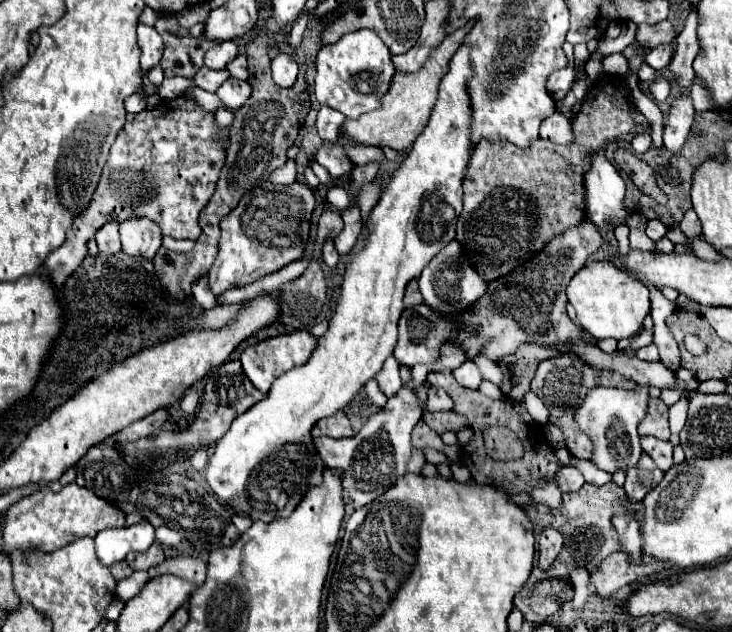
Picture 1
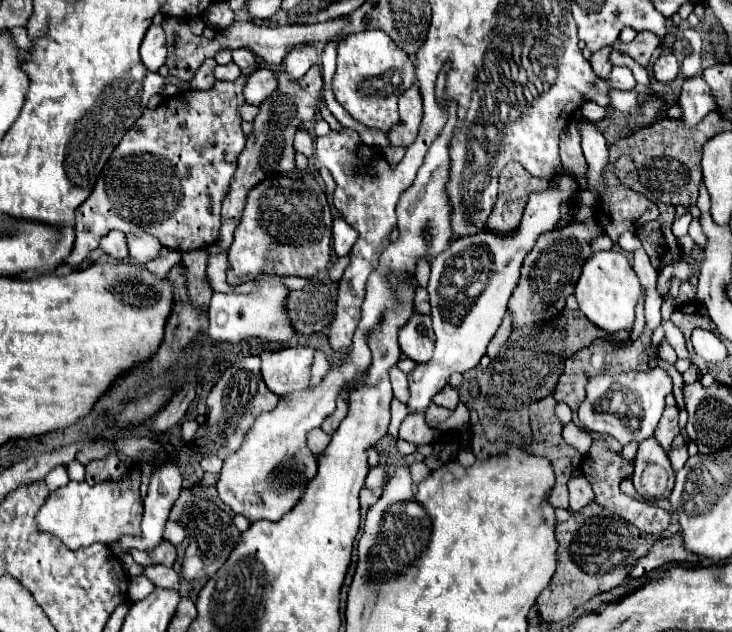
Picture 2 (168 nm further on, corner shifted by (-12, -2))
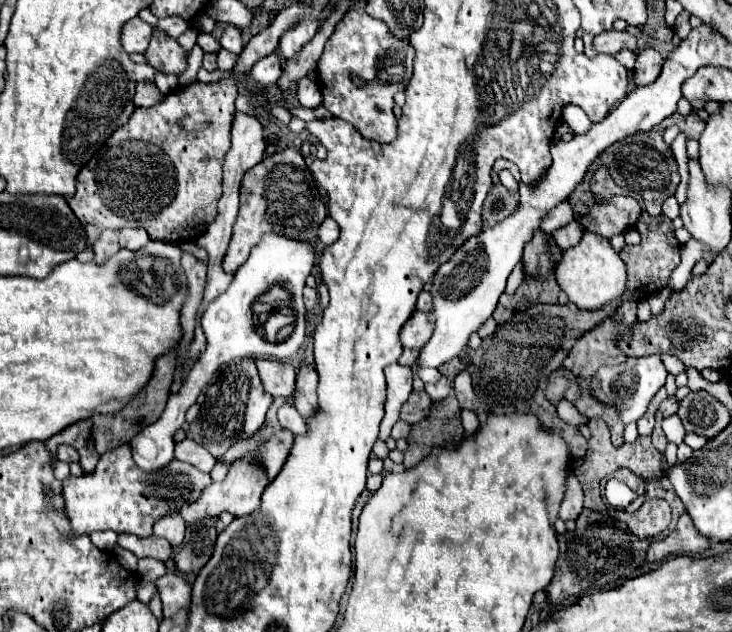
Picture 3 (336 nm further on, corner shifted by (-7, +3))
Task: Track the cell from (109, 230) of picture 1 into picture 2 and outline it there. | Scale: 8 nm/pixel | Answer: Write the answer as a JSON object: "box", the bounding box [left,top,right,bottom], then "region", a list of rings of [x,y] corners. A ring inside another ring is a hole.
{"box":[100,231,128,259],"region":[[[110,231],[102,241],[100,249],[114,259],[126,259],[128,257],[128,247],[126,247],[126,235],[122,231]]]}

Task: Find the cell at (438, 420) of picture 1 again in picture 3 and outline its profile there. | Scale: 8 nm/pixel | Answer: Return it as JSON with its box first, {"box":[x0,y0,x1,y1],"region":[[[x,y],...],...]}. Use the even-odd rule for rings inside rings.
{"box":[401,392,431,424],"region":[[[411,392],[411,396],[409,396],[409,400],[405,402],[405,406],[401,408],[401,420],[405,420],[405,422],[409,422],[409,424],[415,424],[415,422],[419,422],[419,420],[423,420],[427,414],[429,414],[429,410],[431,410],[431,398],[429,398],[429,394],[427,392]]]}

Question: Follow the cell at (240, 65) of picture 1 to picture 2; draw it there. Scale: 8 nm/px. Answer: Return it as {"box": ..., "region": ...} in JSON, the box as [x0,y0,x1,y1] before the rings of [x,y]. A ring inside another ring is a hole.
{"box":[232,49,256,69],"region":[[[234,49],[234,51],[232,51],[232,59],[236,61],[236,65],[238,65],[240,69],[250,67],[250,65],[256,63],[256,57],[254,57],[252,51],[248,51],[248,49]]]}

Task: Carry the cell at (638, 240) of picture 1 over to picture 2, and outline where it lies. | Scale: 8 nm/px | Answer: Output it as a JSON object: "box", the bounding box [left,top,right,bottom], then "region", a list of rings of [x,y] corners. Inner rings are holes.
{"box":[618,233,642,253],"region":[[[624,233],[624,237],[620,237],[620,239],[618,239],[618,245],[620,245],[620,249],[622,249],[622,251],[632,253],[632,251],[634,251],[634,249],[638,249],[642,243],[640,243],[640,239],[638,239],[634,233]]]}

